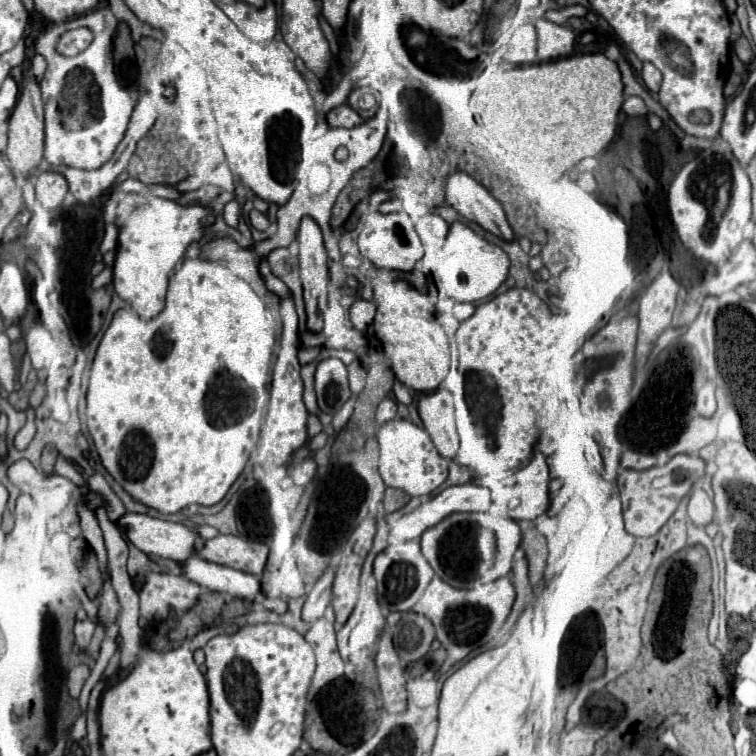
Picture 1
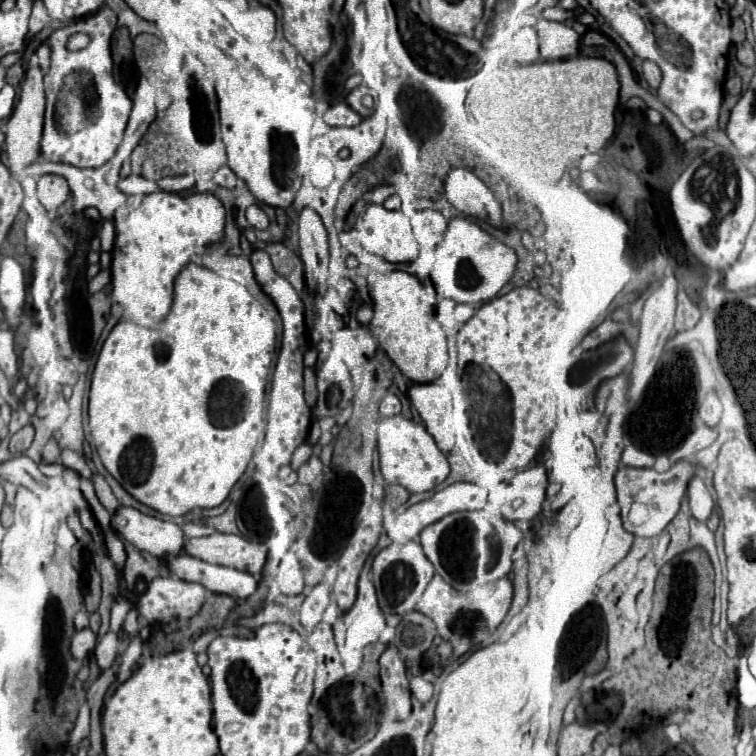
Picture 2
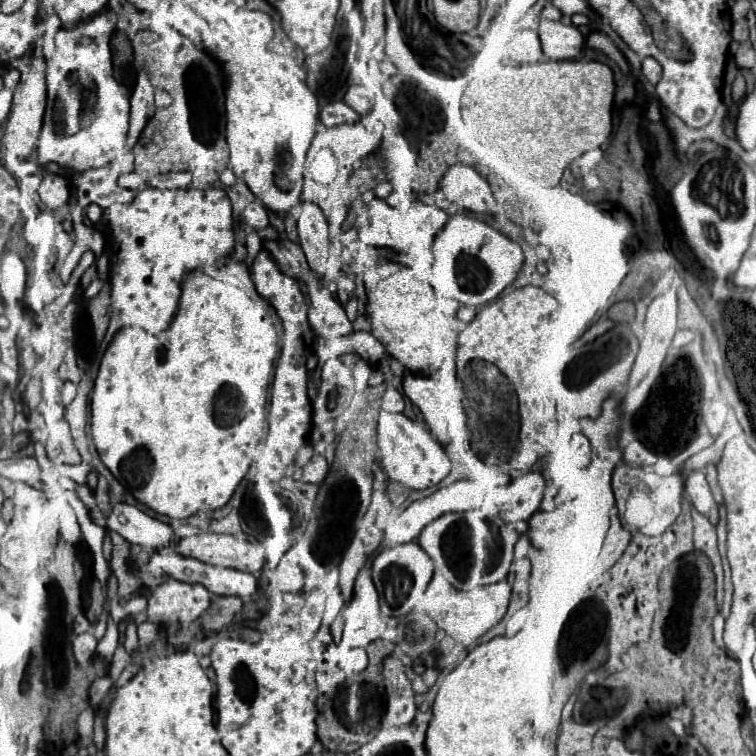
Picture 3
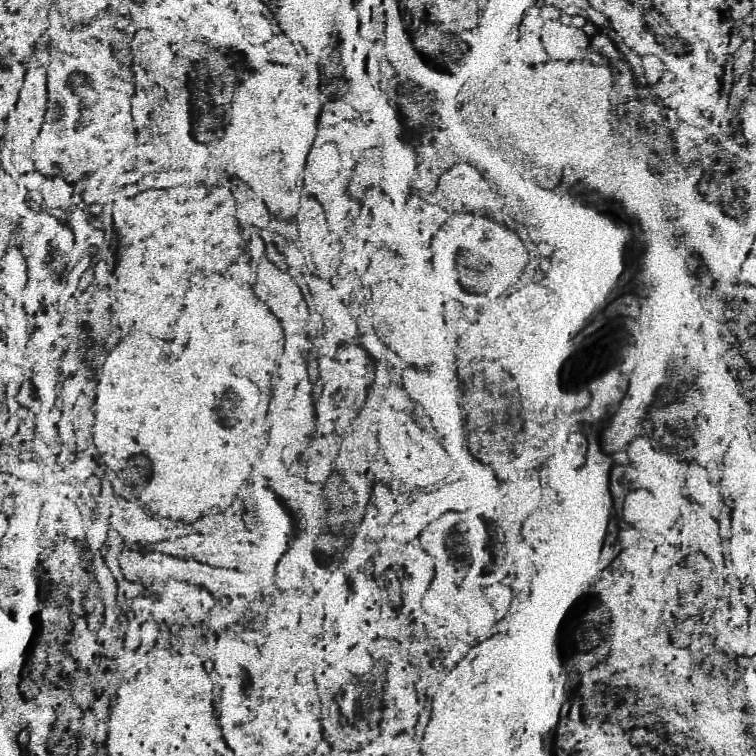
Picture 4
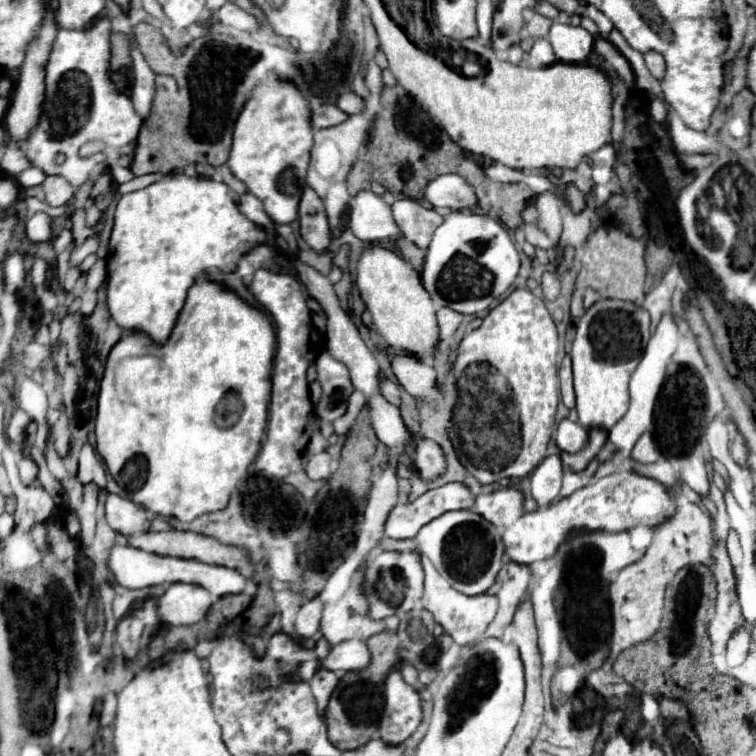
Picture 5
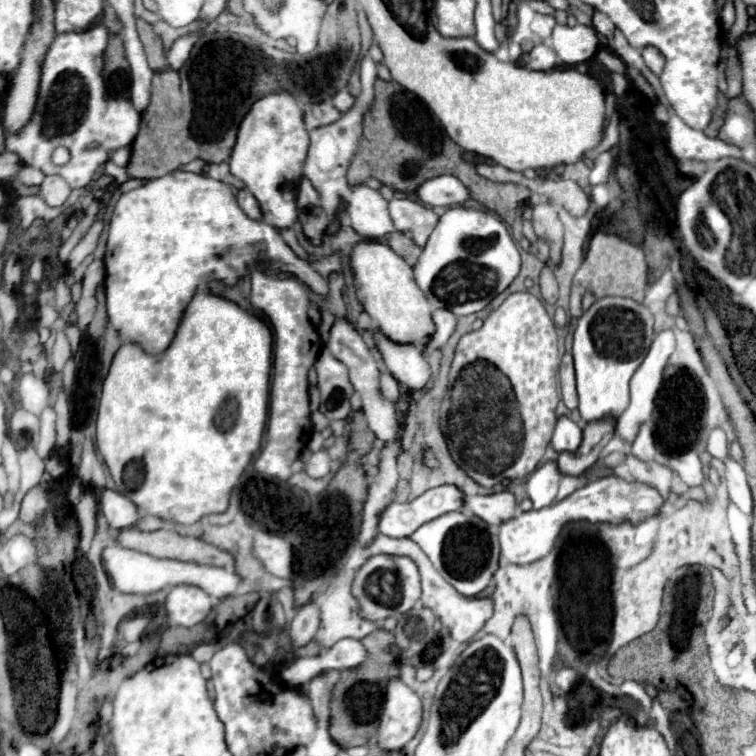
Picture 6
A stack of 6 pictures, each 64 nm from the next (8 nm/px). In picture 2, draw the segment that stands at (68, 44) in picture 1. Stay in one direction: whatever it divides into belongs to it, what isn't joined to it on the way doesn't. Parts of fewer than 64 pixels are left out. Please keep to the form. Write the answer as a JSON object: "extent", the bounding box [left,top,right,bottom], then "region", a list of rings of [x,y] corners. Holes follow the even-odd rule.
{"extent":[66,32,90,50],"region":[[[78,32],[78,34],[72,34],[72,36],[68,38],[66,48],[68,48],[68,50],[82,50],[82,48],[88,46],[88,42],[90,42],[90,36],[84,34],[84,32]]]}

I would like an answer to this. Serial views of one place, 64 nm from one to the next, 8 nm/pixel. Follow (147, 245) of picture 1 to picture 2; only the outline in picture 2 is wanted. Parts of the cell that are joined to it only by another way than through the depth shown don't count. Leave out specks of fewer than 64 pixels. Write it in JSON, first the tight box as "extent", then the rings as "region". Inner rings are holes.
{"extent":[112,192,226,328],"region":[[[156,192],[148,194],[142,204],[132,210],[122,224],[116,224],[116,242],[112,250],[112,300],[122,304],[124,318],[130,318],[136,324],[152,328],[164,314],[168,314],[172,304],[172,286],[176,274],[188,264],[192,254],[204,254],[206,244],[218,242],[224,236],[224,220],[226,210],[222,202],[212,194],[190,194],[188,198],[180,198],[172,192]]]}

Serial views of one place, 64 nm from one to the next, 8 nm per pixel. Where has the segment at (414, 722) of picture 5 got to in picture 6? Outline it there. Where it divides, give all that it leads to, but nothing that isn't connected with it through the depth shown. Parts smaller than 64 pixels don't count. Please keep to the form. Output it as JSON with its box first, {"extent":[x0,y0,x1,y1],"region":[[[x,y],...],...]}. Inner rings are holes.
{"extent":[378,678,422,750],"region":[[[392,678],[386,690],[386,702],[380,716],[378,744],[384,750],[400,750],[414,738],[422,722],[422,704],[418,694],[400,678]]]}

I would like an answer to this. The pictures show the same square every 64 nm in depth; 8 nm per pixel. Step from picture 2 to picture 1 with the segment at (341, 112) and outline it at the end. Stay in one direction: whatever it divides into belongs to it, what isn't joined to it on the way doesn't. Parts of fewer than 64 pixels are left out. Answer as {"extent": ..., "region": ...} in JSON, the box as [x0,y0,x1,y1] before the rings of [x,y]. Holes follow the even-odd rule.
{"extent":[326,104,362,128],"region":[[[342,104],[326,114],[326,122],[330,126],[342,126],[342,128],[354,128],[362,124],[362,118],[356,110],[352,110],[348,104]]]}

